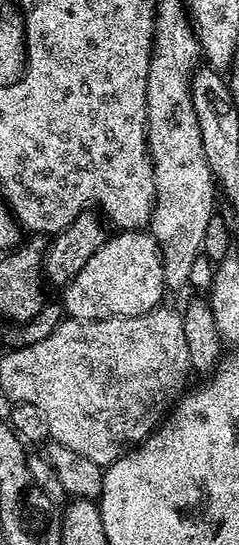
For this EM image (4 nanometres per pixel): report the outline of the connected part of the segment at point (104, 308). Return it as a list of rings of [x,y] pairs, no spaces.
[[[146,229],[119,230],[114,234],[88,257],[88,265],[61,292],[60,302],[69,318],[140,317],[163,302],[162,294],[167,294],[168,288],[164,281],[162,250],[153,235]]]

